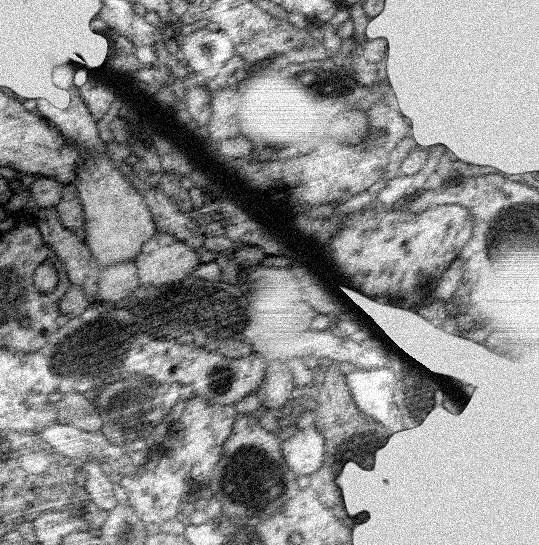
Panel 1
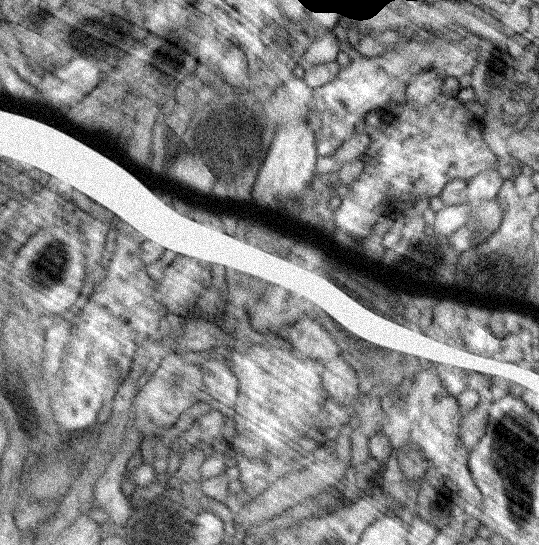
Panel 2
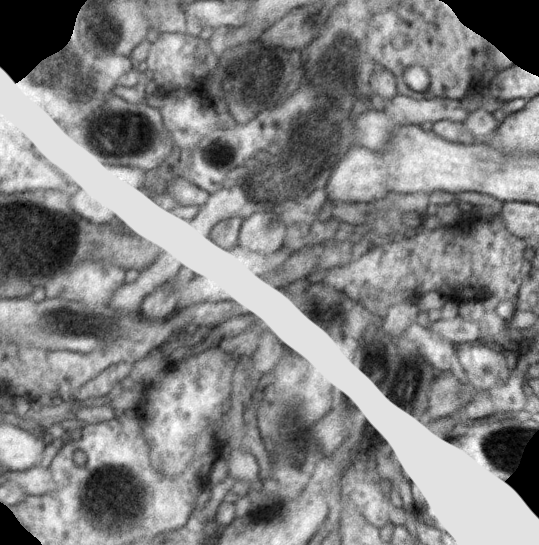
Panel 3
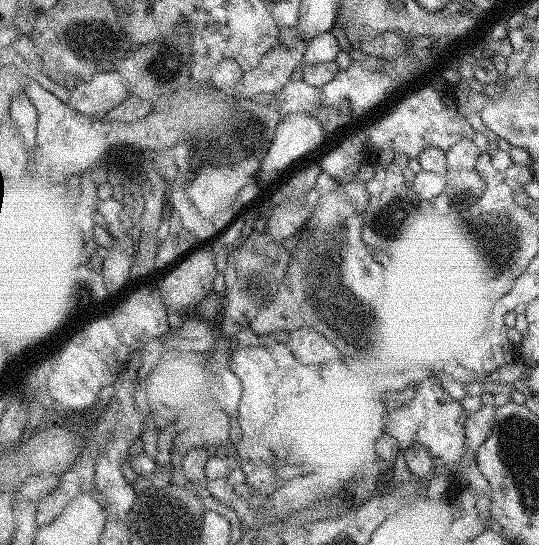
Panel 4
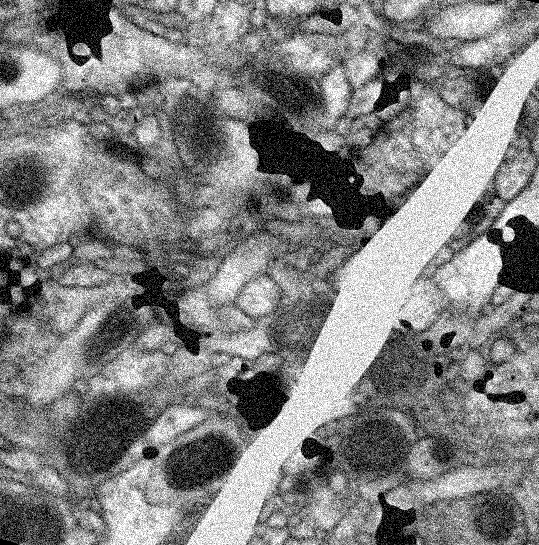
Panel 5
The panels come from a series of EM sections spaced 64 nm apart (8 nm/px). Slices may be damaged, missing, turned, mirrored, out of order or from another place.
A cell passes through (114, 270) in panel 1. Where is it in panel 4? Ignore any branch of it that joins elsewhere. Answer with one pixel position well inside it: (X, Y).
(298, 97)

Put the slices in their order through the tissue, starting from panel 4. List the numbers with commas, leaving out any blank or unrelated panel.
4, 2, 5, 3, 1

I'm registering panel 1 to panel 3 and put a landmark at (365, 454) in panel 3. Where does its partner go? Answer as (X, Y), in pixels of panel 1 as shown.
(337, 82)

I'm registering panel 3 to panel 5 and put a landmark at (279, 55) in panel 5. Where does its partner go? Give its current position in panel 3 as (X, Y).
(422, 412)

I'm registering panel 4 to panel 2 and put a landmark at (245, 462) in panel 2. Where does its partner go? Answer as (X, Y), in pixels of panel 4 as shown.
(250, 466)

